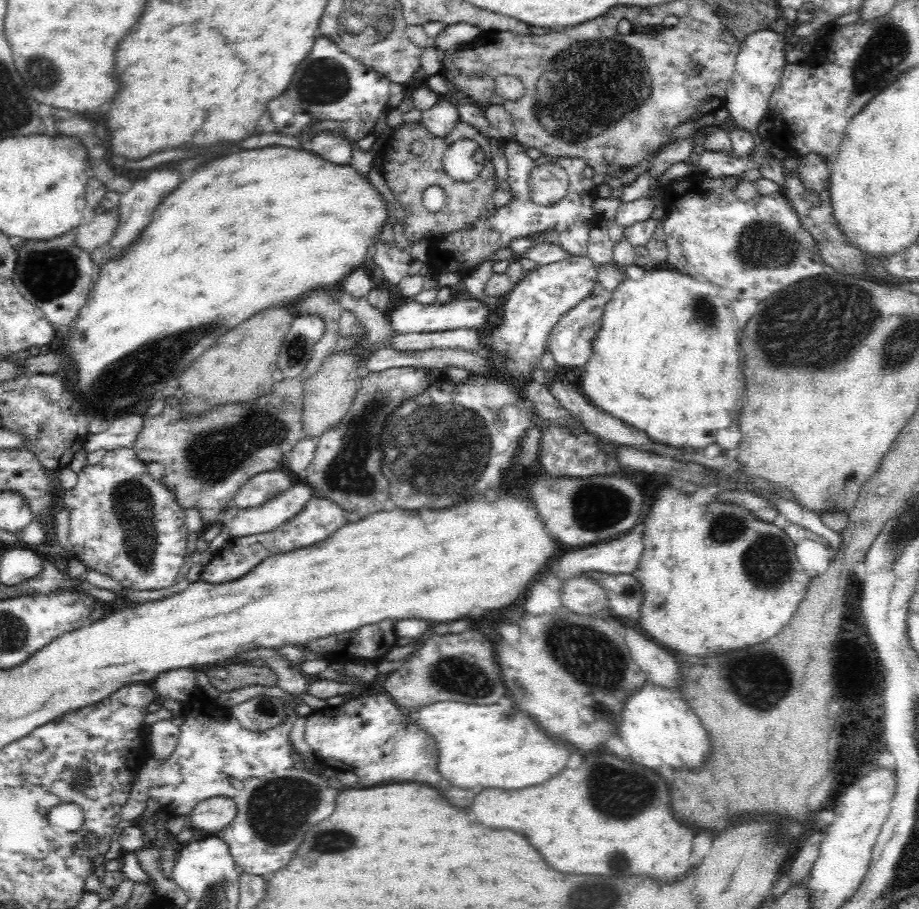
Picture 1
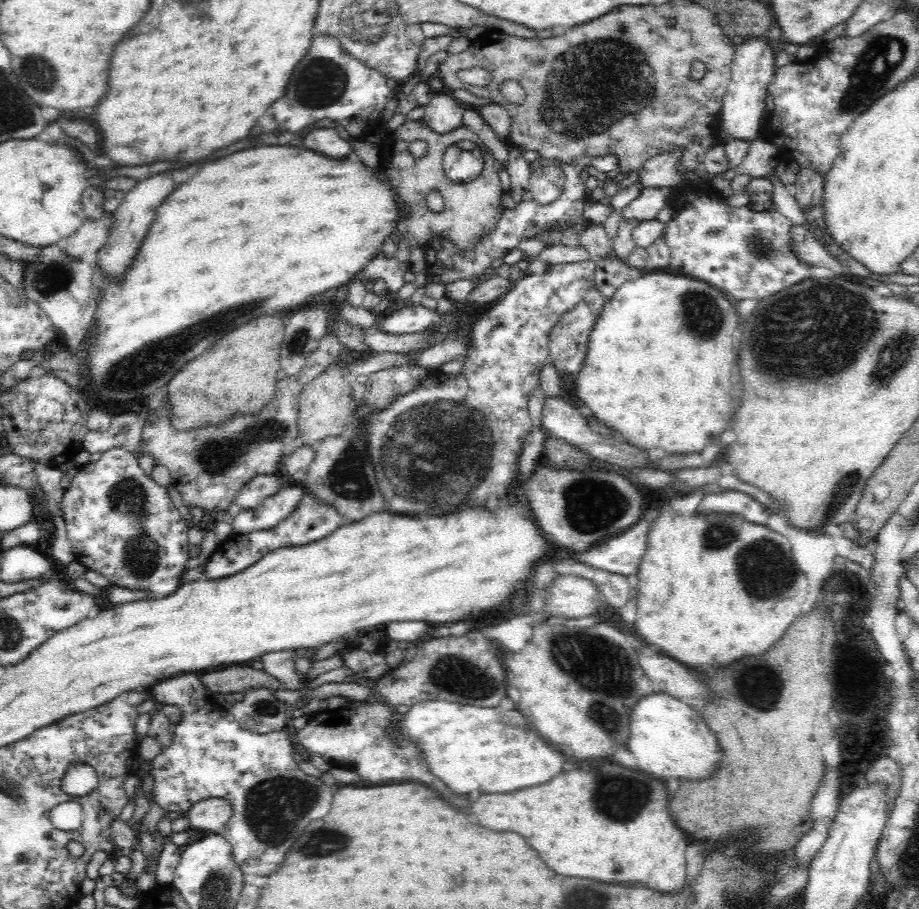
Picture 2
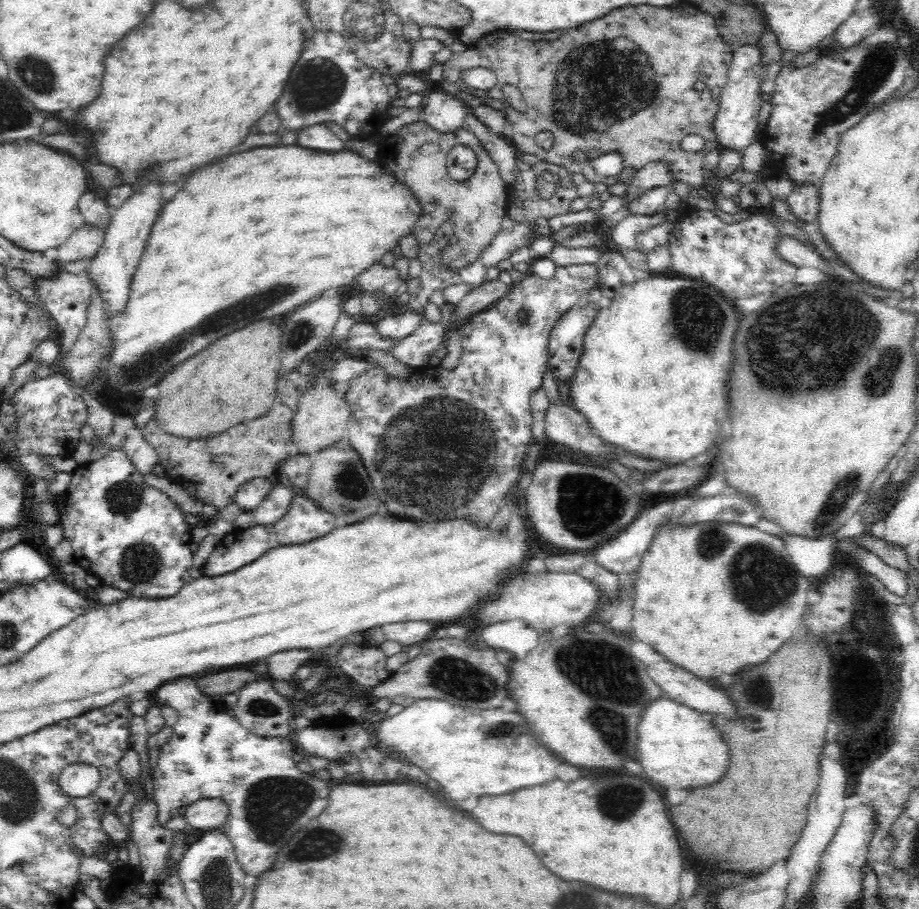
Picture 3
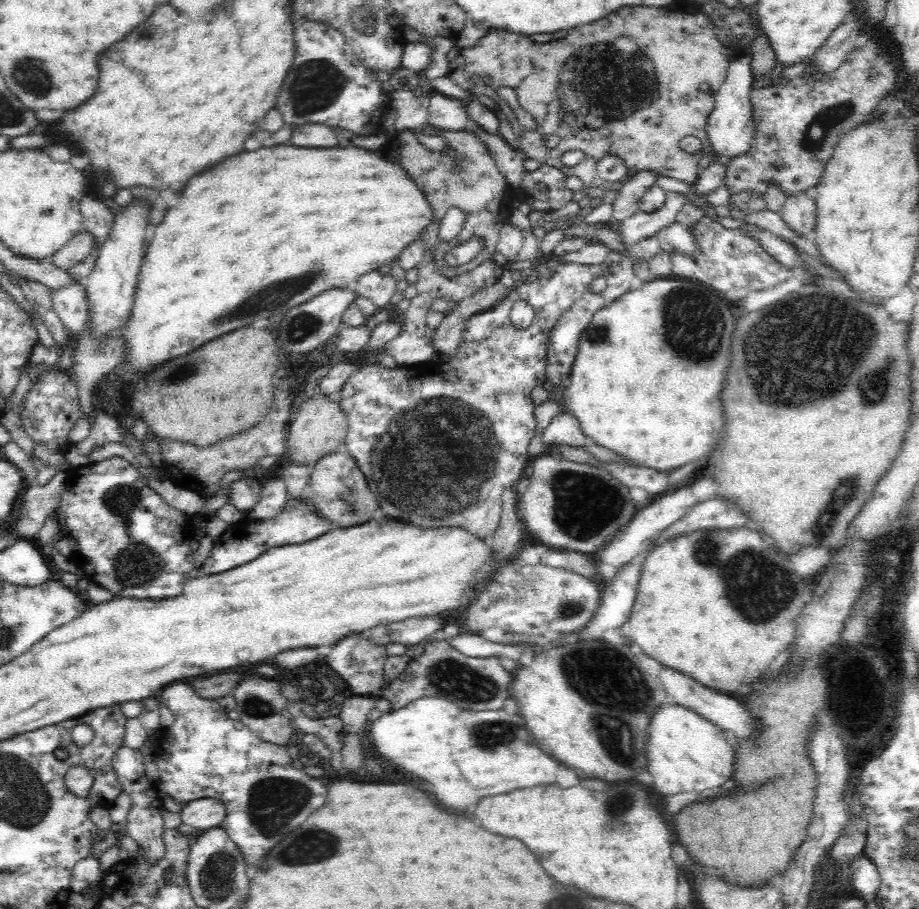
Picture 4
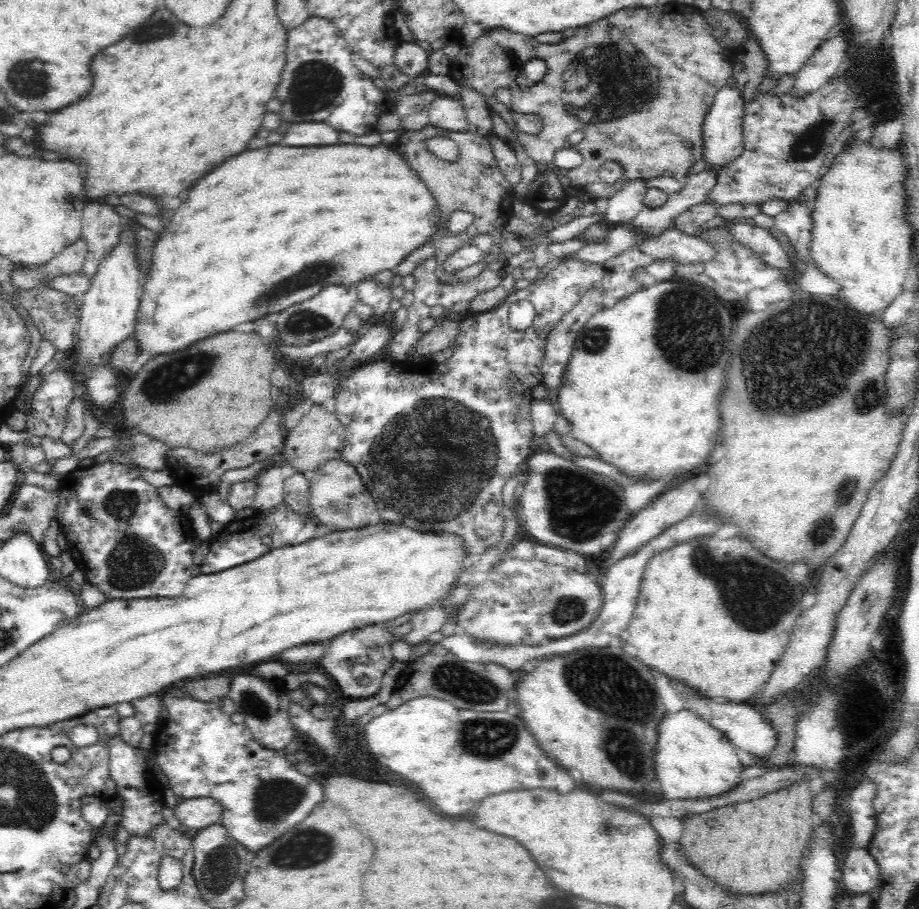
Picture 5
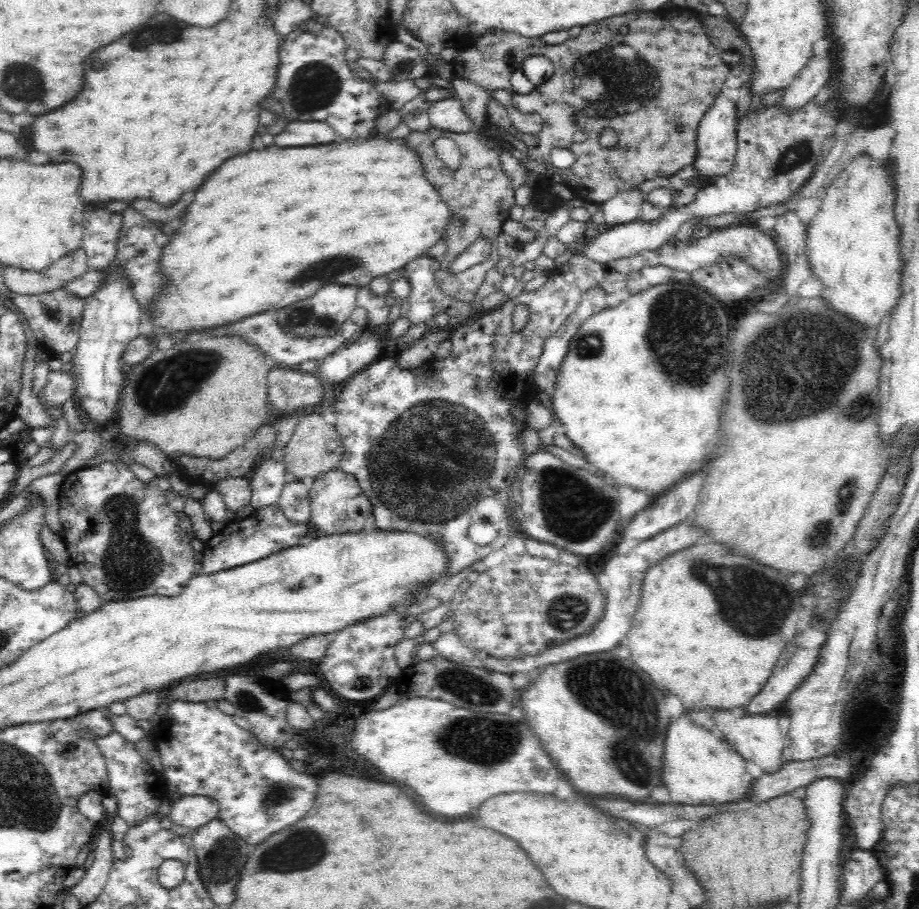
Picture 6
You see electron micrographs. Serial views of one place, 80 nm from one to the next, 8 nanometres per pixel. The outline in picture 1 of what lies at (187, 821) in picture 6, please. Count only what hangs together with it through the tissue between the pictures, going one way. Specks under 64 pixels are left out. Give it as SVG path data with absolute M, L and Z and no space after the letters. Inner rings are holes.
M212 797L198 802L186 816L188 826L210 832L224 832L232 827L236 814L234 801L226 797Z

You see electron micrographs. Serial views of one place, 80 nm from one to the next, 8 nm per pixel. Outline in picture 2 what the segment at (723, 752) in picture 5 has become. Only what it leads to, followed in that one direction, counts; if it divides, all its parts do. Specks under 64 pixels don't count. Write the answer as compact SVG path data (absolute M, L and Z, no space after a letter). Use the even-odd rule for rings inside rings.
M660 692L641 698L634 706L627 749L644 772L664 784L670 778L678 782L707 779L717 771L722 758L718 739L697 707Z

